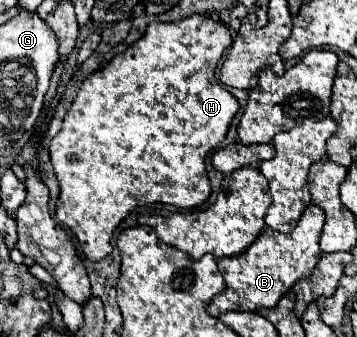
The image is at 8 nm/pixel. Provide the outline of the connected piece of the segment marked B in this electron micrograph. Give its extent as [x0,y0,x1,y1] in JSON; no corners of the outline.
[208,203,324,317]

